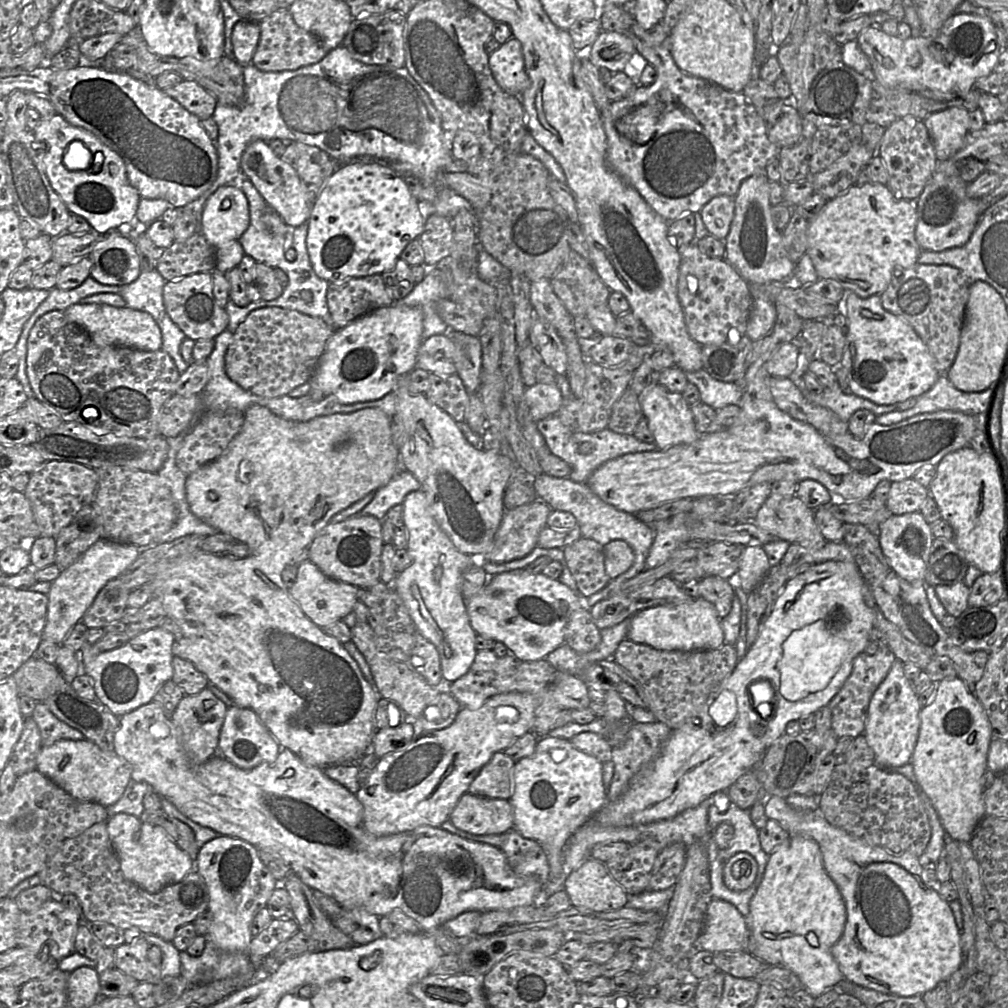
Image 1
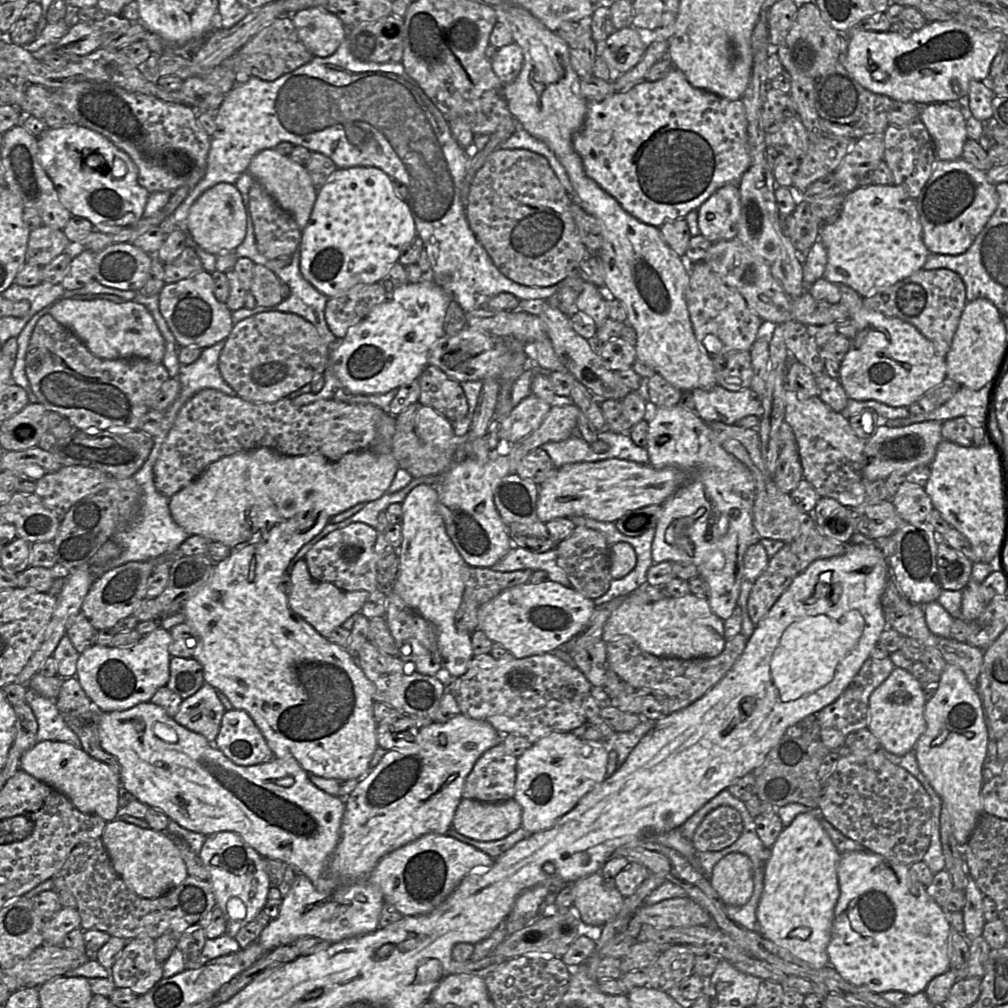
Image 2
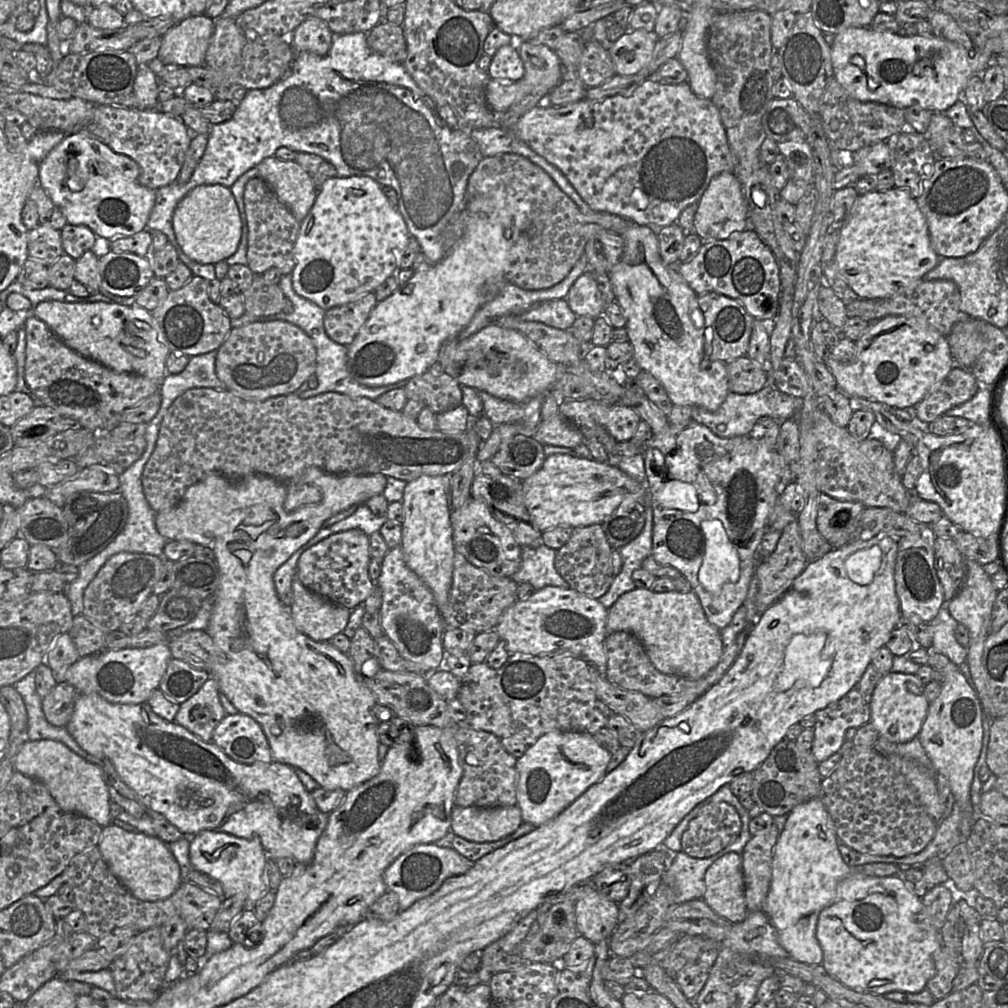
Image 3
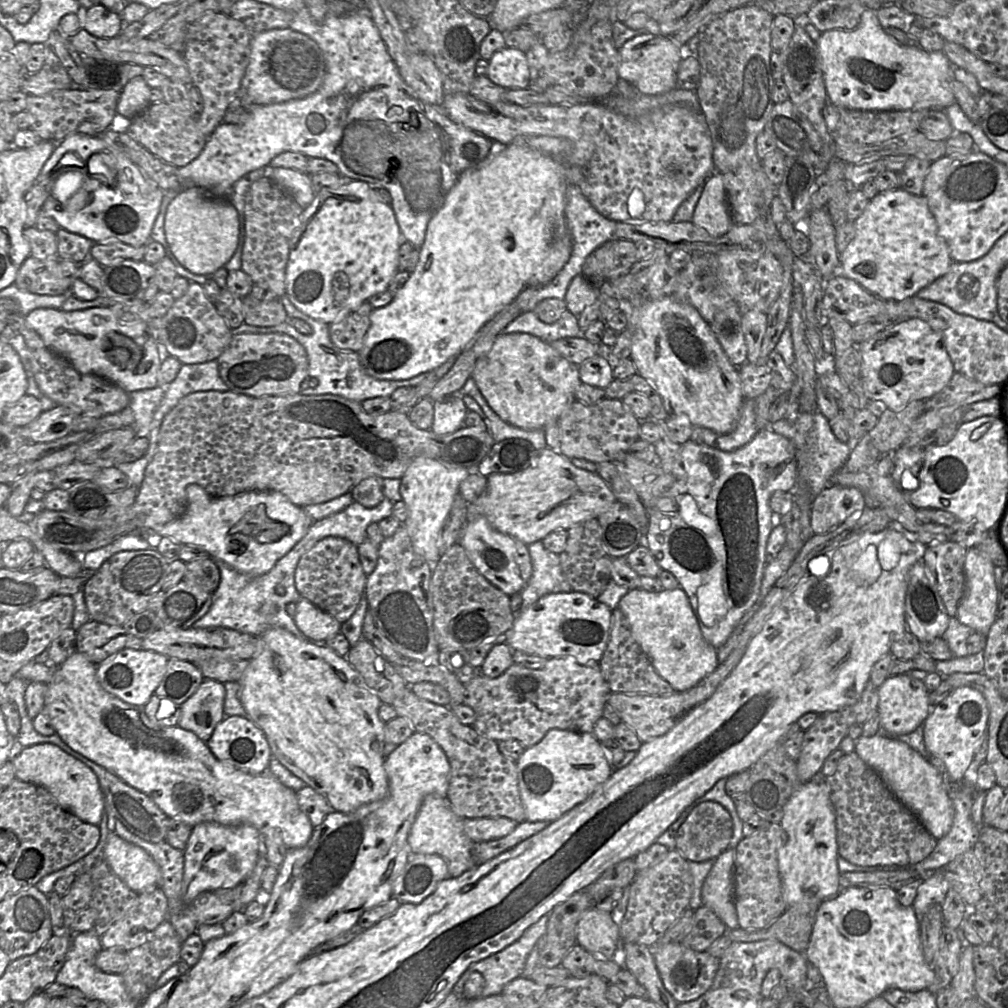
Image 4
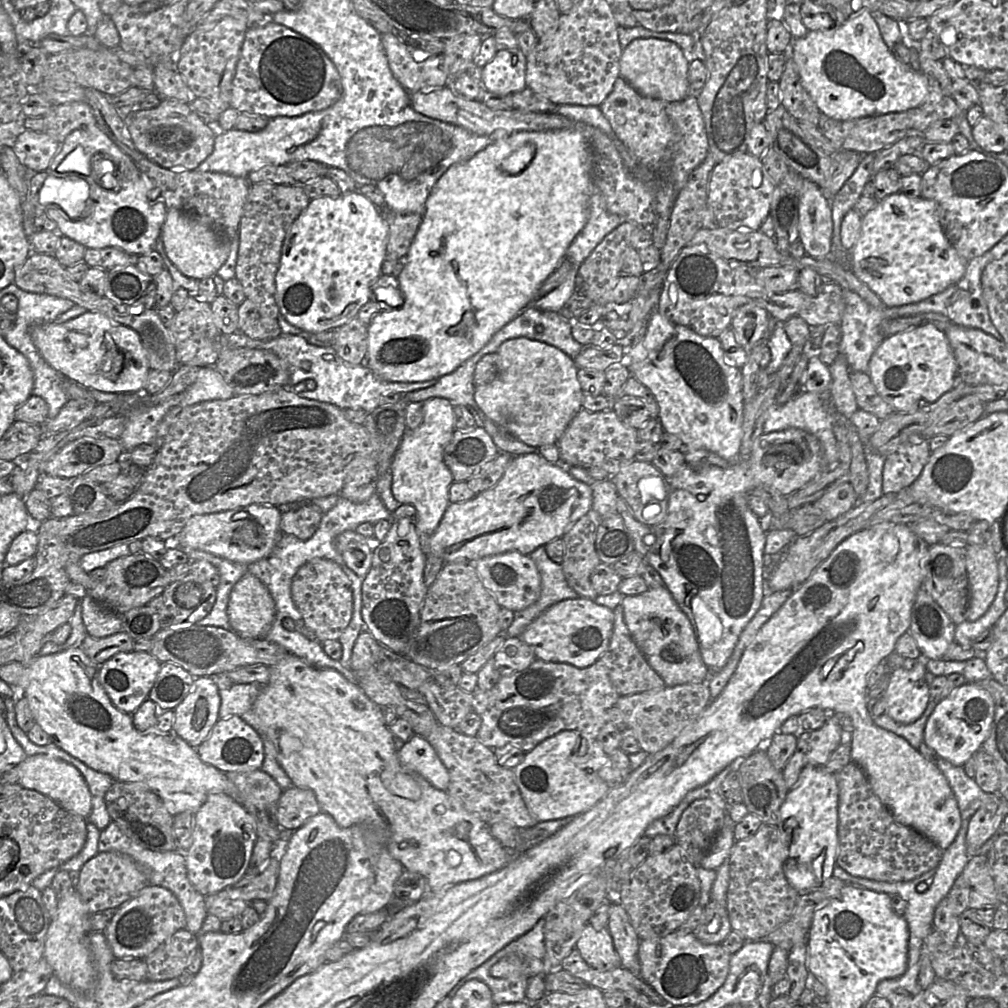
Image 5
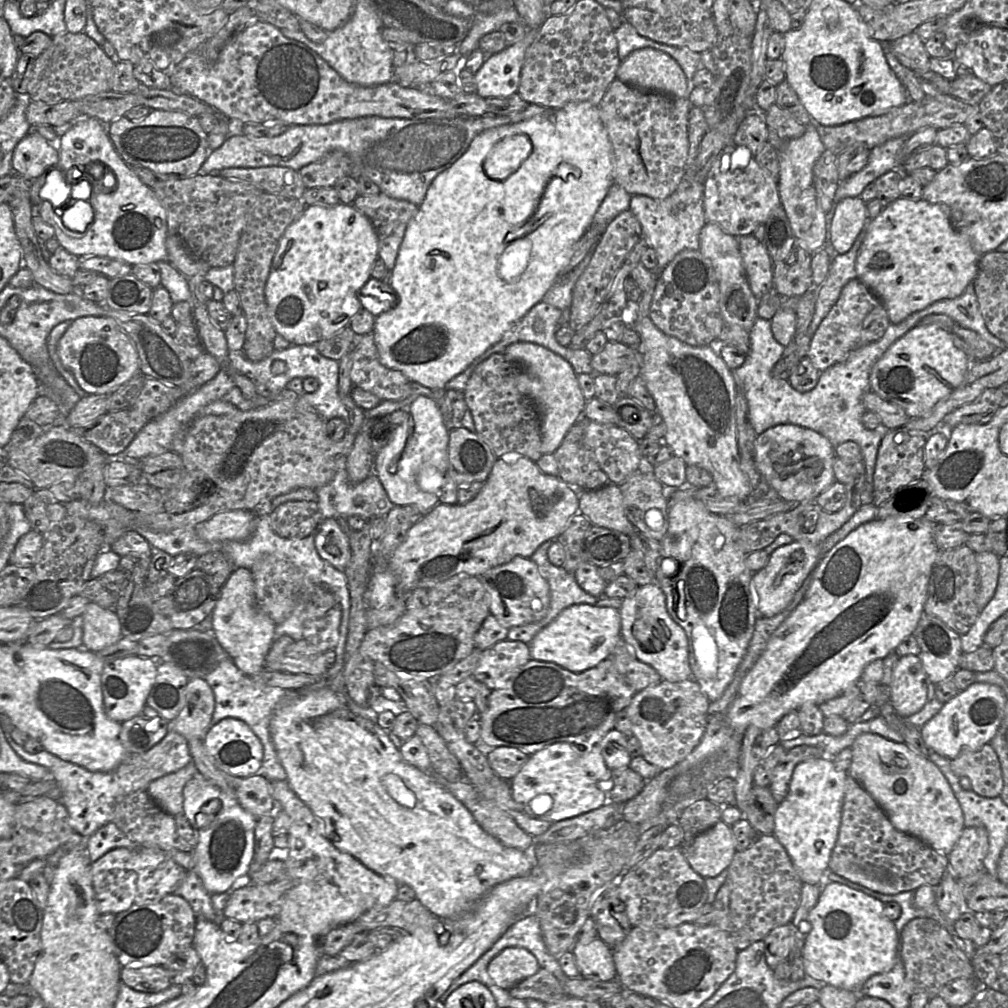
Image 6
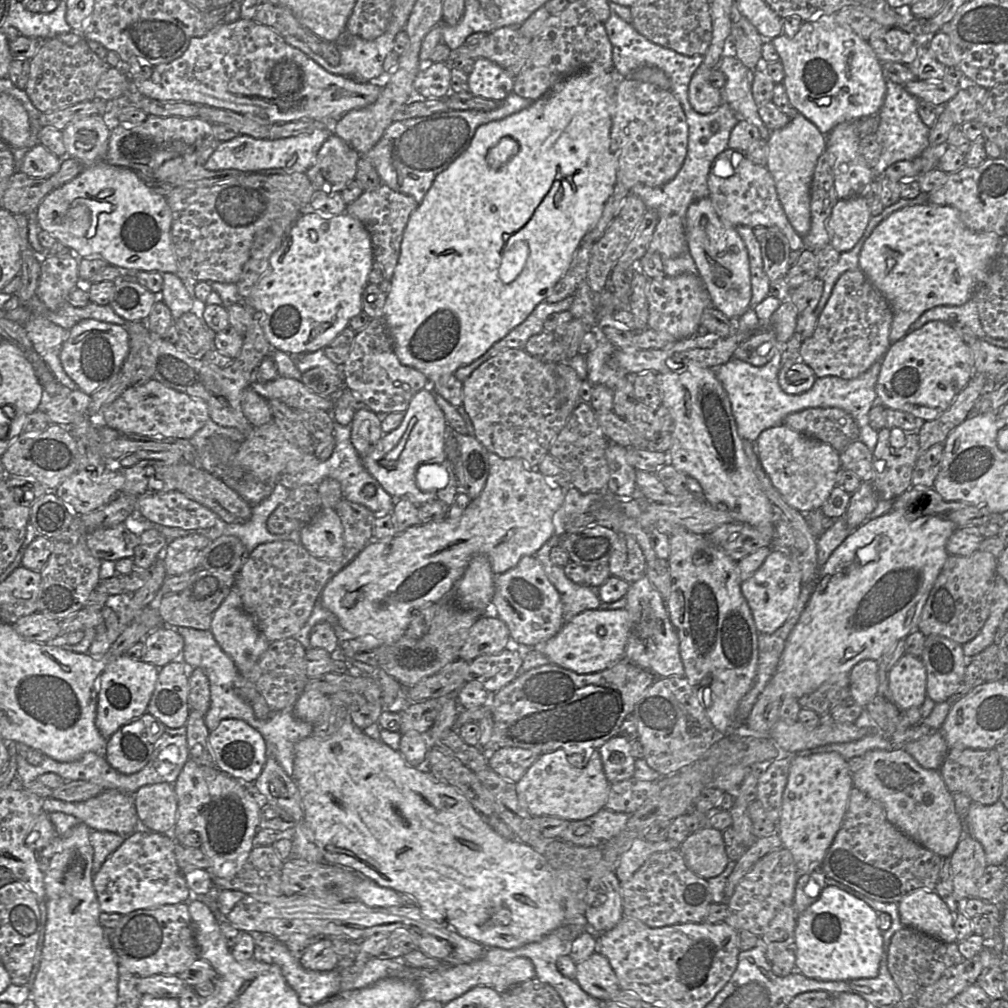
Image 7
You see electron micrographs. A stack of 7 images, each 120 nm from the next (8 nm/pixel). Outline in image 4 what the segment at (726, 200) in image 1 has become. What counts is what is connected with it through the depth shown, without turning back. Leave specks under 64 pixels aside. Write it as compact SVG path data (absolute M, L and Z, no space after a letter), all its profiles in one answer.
M715 171L704 182L692 222L713 237L724 235L735 224L727 205L721 173Z

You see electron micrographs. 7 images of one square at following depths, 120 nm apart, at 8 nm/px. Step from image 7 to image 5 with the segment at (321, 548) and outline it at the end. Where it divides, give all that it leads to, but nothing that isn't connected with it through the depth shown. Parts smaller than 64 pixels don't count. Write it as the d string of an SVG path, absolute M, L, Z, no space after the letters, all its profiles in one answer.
M344 531L334 540L335 549L341 554L345 564L361 578L371 567L374 545L356 531Z

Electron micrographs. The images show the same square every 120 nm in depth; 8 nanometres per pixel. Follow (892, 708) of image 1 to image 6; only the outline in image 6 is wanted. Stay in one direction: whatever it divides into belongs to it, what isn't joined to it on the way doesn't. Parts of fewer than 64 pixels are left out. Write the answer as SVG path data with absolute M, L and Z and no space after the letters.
M917 655L902 656L892 674L891 703L901 717L919 712L927 702L928 678Z

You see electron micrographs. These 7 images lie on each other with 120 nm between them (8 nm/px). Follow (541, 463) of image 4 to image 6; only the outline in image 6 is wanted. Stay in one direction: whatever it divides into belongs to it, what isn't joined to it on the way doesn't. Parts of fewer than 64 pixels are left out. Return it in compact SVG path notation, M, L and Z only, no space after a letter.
M507 453L497 458L475 498L464 504L438 503L409 528L403 542L385 560L385 565L397 578L398 596L407 596L416 588L429 590L461 573L479 577L516 556L530 558L542 543L556 539L578 512L579 494L572 486L558 476L543 473L536 462L529 458L517 453Z

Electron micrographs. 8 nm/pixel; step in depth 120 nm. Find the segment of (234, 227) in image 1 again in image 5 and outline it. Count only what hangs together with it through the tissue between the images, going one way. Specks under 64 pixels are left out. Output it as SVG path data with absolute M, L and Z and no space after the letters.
M175 208L167 210L162 226L161 238L167 257L185 276L196 280L210 278L227 260L230 241L223 238L210 226L201 223L195 217Z

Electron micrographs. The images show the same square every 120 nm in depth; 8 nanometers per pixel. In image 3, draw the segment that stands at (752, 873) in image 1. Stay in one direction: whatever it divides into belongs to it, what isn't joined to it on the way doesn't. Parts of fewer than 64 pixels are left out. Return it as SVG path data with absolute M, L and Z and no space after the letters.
M730 852L718 858L705 873L704 901L722 918L737 923L747 914L742 860Z

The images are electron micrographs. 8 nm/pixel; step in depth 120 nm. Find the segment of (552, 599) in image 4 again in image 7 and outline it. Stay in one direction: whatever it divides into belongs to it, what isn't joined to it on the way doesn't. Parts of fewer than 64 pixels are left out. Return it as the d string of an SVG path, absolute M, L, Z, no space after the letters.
M626 608L615 610L589 609L565 622L561 630L534 648L548 657L551 664L580 674L602 671L625 658L629 630Z

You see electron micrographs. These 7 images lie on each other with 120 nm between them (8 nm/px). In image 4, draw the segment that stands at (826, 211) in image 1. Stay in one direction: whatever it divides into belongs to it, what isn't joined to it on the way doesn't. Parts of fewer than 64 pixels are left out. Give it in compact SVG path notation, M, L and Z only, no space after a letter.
M900 188L877 193L854 224L855 235L839 255L841 274L883 300L904 300L917 294L919 290L946 274L953 262L923 195L916 196Z

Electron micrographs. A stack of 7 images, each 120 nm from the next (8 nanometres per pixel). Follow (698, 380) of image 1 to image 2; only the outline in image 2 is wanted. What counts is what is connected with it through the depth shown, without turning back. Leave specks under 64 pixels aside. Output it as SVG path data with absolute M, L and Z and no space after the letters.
M721 385L711 390L696 388L693 391L695 412L705 422L723 422L737 425L742 418L750 415L761 417L761 400L752 389L729 391Z

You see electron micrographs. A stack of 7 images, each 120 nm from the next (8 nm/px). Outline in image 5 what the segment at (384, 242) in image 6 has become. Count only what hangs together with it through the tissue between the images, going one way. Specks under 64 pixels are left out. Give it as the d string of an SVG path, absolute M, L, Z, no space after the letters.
M382 209L388 225L387 259L405 259L419 229L423 216L416 213L397 213Z

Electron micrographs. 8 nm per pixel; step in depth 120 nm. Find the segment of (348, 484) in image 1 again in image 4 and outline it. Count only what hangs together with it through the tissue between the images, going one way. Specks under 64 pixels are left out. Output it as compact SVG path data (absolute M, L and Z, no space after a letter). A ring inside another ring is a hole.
M197 484L186 488L185 513L152 532L181 545L206 550L220 560L249 576L269 572L308 532L313 520L277 491L246 491L234 496L214 497ZM272 628L257 637L256 652L249 660L249 665L239 681L241 686L240 699L246 711L246 716L263 730L272 755L293 775L323 795L335 811L342 813L350 813L363 804L382 800L387 797L389 791L389 782L384 768L385 757L383 755L386 723L380 719L378 714L382 702L377 695L363 685L363 682L358 682L359 677L360 675L350 665L347 658L339 656L328 646L318 646L310 640L296 637L285 629Z

